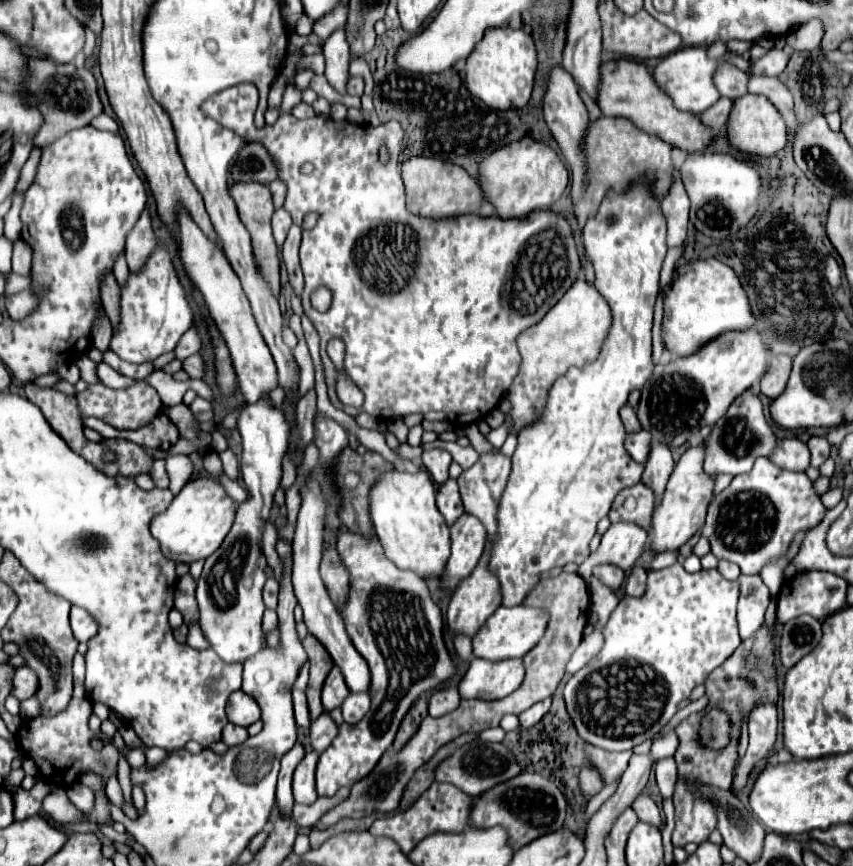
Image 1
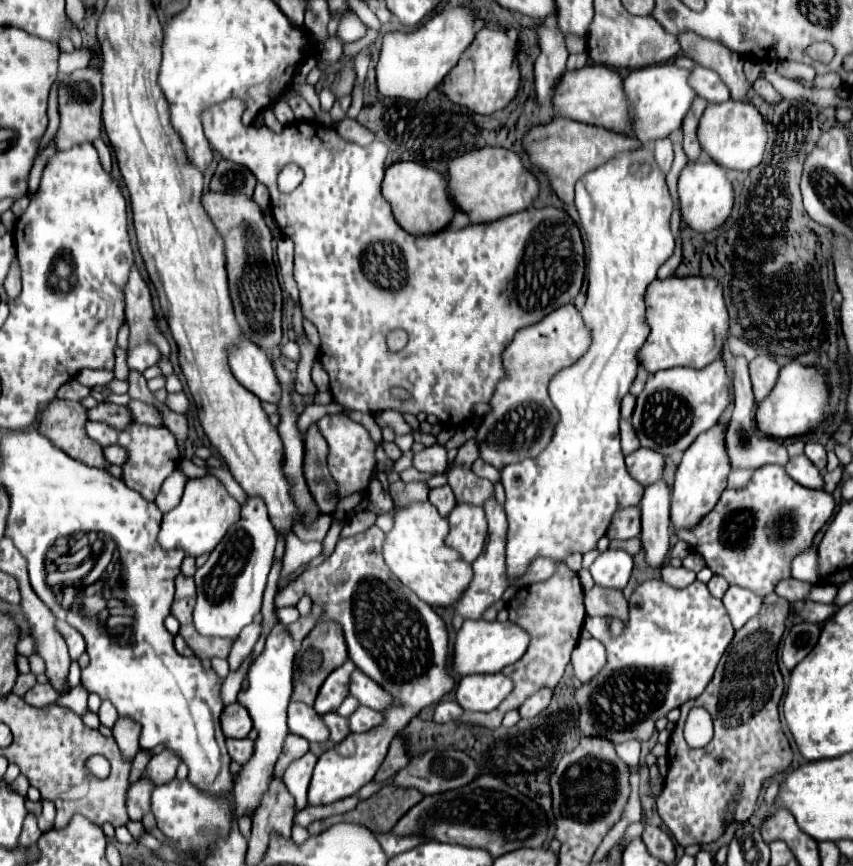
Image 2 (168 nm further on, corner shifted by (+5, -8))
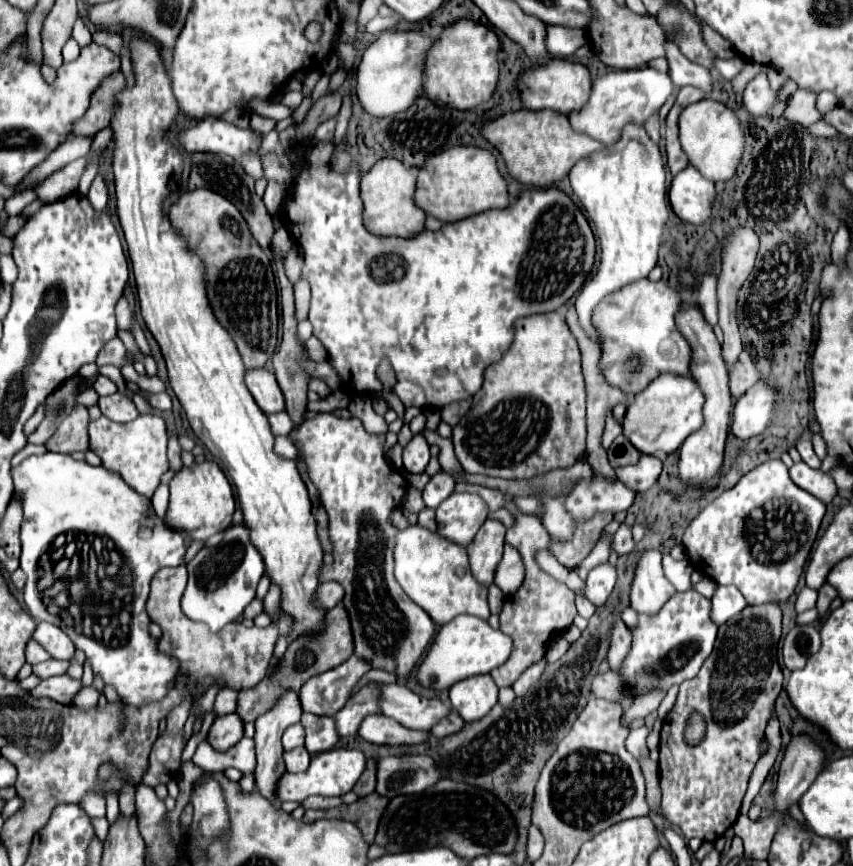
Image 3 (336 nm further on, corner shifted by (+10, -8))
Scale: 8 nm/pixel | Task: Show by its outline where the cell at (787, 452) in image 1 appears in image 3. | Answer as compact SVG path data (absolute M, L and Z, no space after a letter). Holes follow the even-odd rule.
M805 462L793 464L793 466L789 468L789 474L791 474L791 480L793 480L799 488L811 492L813 496L817 496L817 498L819 498L821 502L825 502L825 504L829 504L829 502L833 500L833 496L837 494L837 486L835 486L833 478L831 478L829 474L821 472L821 470L809 468Z

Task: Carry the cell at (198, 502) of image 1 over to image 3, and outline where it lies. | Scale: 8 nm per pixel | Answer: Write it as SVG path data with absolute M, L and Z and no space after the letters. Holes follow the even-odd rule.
M205 462L193 468L181 468L169 482L169 488L171 488L171 500L165 514L165 524L169 528L187 534L191 540L205 542L213 534L223 532L231 526L235 512L235 498L229 480L215 462Z

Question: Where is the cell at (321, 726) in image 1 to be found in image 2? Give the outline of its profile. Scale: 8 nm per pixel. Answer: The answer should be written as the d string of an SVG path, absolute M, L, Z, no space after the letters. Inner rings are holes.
M330 712L324 716L324 722L326 726L330 728L330 740L332 742L340 742L344 740L348 734L350 734L350 726L348 726L348 718L336 714L336 712Z

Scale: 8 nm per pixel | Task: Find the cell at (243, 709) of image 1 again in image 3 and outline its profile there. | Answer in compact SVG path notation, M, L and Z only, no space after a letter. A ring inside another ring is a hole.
M231 712L231 714L215 718L215 722L209 730L207 742L211 742L211 746L215 746L215 750L229 750L241 738L243 738L243 720L239 718L237 712Z

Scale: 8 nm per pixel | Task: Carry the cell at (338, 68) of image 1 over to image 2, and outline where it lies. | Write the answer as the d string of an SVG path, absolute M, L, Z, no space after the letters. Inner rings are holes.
M348 10L340 20L338 36L344 42L354 42L354 40L360 40L364 34L366 34L366 26L362 24L362 20L356 16L354 10Z

